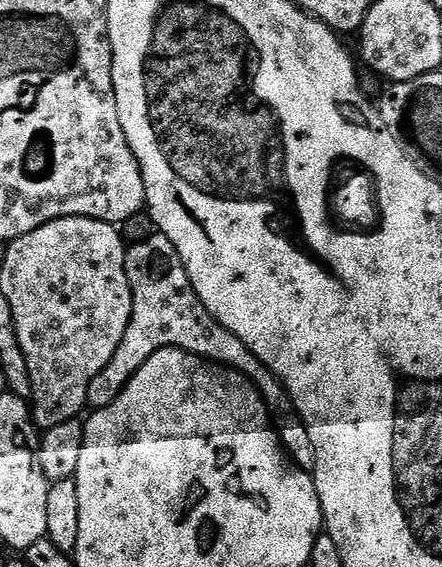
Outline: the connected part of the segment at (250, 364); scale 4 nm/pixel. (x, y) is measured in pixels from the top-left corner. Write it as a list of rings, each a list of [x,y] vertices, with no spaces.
[[[154,235],[137,245],[129,245],[125,266],[133,296],[131,319],[127,323],[119,351],[115,351],[115,355],[111,355],[111,363],[107,363],[107,367],[103,367],[103,371],[99,371],[95,379],[91,379],[91,387],[87,391],[88,408],[95,410],[110,405],[121,394],[126,383],[136,375],[139,367],[143,367],[143,363],[147,363],[151,355],[155,355],[155,351],[182,349],[218,367],[234,369],[252,381],[265,401],[270,418],[275,419],[282,449],[298,469],[313,470],[315,451],[311,447],[311,435],[307,435],[307,427],[297,416],[297,408],[293,406],[288,391],[240,339],[231,335],[231,331],[227,331],[227,327],[218,323],[209,314],[207,307],[203,307],[199,295],[195,295],[195,287],[191,287],[183,259],[179,259],[179,251],[175,251],[171,239]]]

